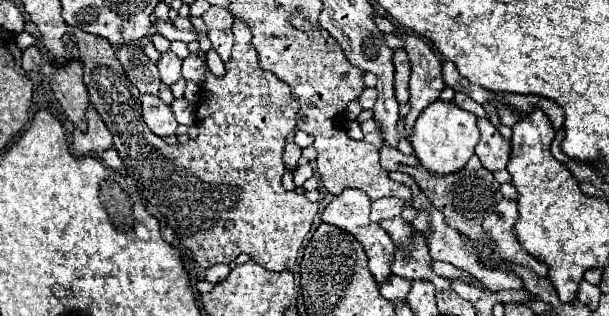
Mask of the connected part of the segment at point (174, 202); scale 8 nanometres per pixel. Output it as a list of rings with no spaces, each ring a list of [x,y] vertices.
[[[235,20],[233,34],[233,56],[225,62],[225,76],[221,78],[209,72],[201,56],[189,54],[187,58],[183,58],[183,78],[193,80],[195,84],[201,82],[201,94],[195,112],[195,126],[199,134],[185,144],[165,144],[147,128],[141,116],[141,94],[127,78],[109,42],[93,34],[85,34],[79,28],[75,28],[75,42],[79,48],[83,82],[87,86],[91,104],[113,134],[113,146],[123,160],[121,174],[129,184],[133,184],[133,188],[139,190],[139,194],[147,202],[155,204],[159,212],[163,212],[167,224],[179,236],[181,244],[193,254],[193,260],[201,268],[211,268],[219,262],[231,264],[239,254],[247,254],[265,270],[283,272],[295,266],[297,250],[305,234],[311,230],[313,218],[319,210],[317,204],[309,202],[303,194],[285,192],[285,188],[281,186],[281,176],[285,172],[283,150],[287,136],[295,130],[295,116],[299,106],[297,102],[293,102],[291,90],[285,82],[261,70],[245,22]]]

